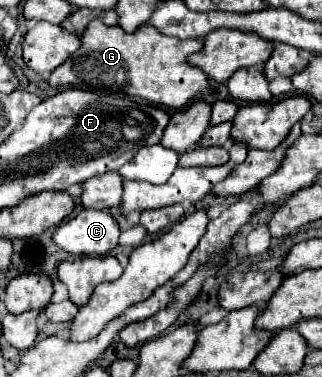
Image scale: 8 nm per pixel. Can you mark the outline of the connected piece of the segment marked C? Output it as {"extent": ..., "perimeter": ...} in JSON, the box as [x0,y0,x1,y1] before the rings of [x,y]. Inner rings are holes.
{"extent":[53,210,119,256],"perimeter":[[[81,210],[55,230],[53,240],[77,256],[101,256],[117,248],[119,236],[119,224],[109,210]]]}

